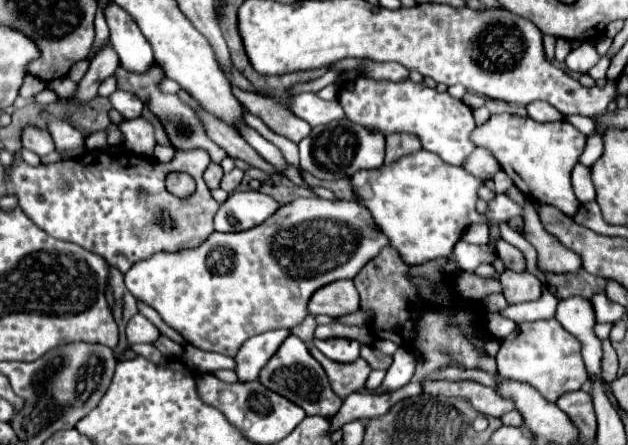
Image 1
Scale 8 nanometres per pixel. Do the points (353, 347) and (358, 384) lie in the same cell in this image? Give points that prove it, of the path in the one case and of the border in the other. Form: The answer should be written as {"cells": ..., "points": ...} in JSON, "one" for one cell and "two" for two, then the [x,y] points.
{"cells":"two","points":[[312,344],[326,358],[337,363],[349,364],[360,357]]}

